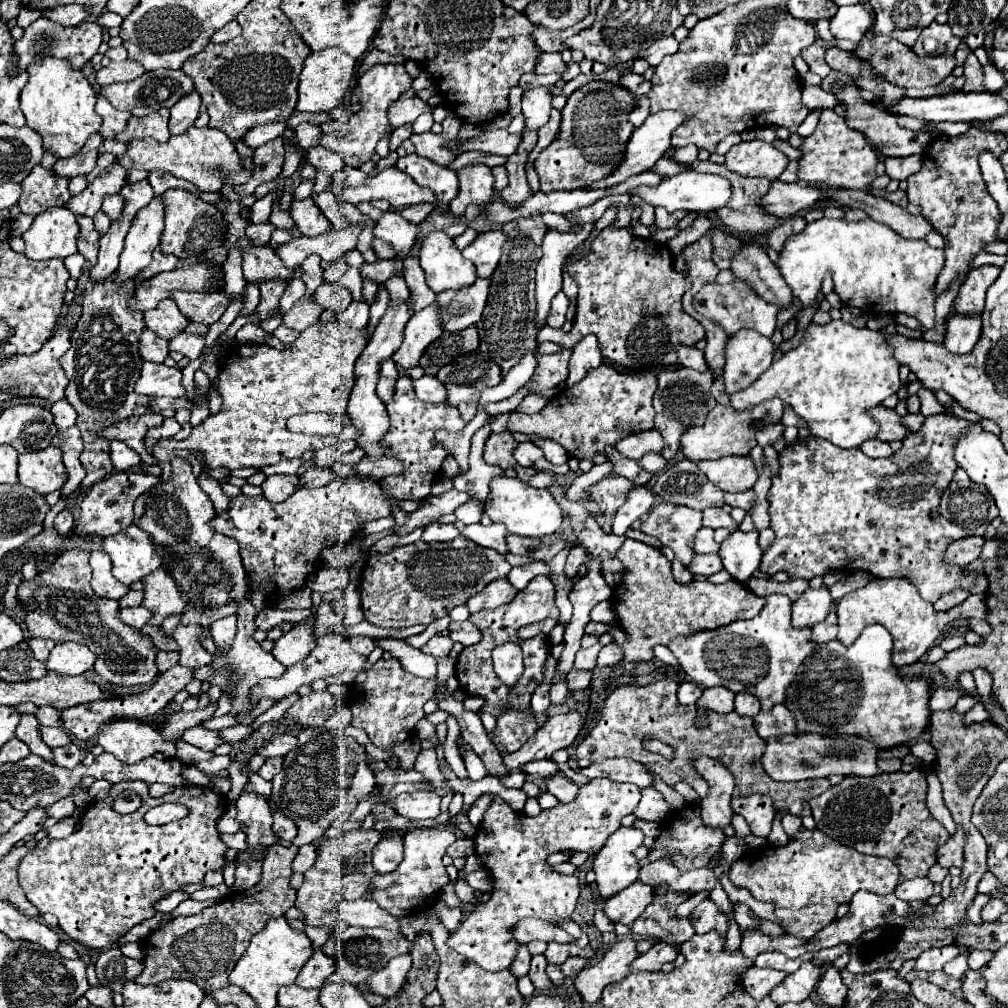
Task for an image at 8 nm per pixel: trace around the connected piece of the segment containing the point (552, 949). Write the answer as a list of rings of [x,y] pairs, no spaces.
[[[550,942],[548,944],[548,950],[544,952],[546,960],[550,964],[564,964],[568,956],[582,956],[585,958],[591,958],[595,955],[595,951],[592,948],[586,948],[586,950],[580,950],[576,944],[554,944]]]

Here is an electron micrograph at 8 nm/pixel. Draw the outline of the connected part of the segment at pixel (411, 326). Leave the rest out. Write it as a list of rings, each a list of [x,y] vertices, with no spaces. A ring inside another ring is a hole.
[[[428,306],[420,312],[416,312],[404,330],[404,342],[402,346],[392,354],[392,360],[398,364],[398,368],[408,370],[420,364],[422,352],[442,334],[442,328],[438,324],[438,308]]]

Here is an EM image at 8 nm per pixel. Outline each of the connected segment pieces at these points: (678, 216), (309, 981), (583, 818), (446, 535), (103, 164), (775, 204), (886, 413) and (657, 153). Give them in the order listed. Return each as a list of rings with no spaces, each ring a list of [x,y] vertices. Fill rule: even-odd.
[[[656,208],[656,228],[660,228],[660,230],[666,230],[666,228],[674,228],[674,226],[678,226],[678,222],[682,220],[686,216],[686,212],[674,212],[674,214],[670,214],[670,212],[666,212],[664,208]]]
[[[316,950],[314,956],[300,970],[300,974],[296,978],[296,986],[308,988],[308,990],[310,988],[320,988],[332,972],[334,972],[334,960],[326,954],[322,954],[320,950]]]
[[[596,778],[590,780],[586,786],[582,786],[578,790],[578,796],[568,802],[568,804],[556,804],[550,810],[542,810],[538,816],[530,818],[524,812],[516,812],[512,810],[502,798],[494,796],[490,808],[486,810],[482,824],[474,836],[474,844],[476,844],[476,856],[480,858],[482,866],[488,868],[490,878],[492,878],[492,894],[490,900],[484,904],[478,904],[464,922],[458,924],[456,930],[450,932],[448,944],[452,950],[460,952],[462,956],[466,956],[468,960],[476,962],[478,966],[482,966],[488,972],[502,972],[506,970],[512,960],[516,958],[516,950],[518,950],[518,942],[512,936],[512,928],[526,916],[532,918],[540,918],[546,920],[550,924],[558,924],[562,920],[570,920],[574,908],[576,908],[576,900],[580,894],[580,882],[576,875],[564,875],[553,870],[546,862],[546,858],[554,852],[564,852],[564,850],[580,850],[580,852],[598,852],[604,842],[608,840],[610,834],[614,834],[620,828],[620,820],[628,814],[632,814],[632,810],[638,806],[640,802],[640,788],[634,784],[618,784],[606,778]]]
[[[434,522],[430,526],[424,528],[422,540],[424,542],[448,542],[454,540],[458,536],[458,529],[452,524],[442,524],[442,522]]]
[[[102,154],[102,156],[98,156],[98,162],[96,162],[94,172],[90,172],[90,174],[86,176],[88,182],[92,182],[94,178],[98,178],[102,172],[106,172],[106,170],[114,164],[114,160],[116,160],[116,156],[112,156],[112,154]]]
[[[774,180],[770,184],[770,190],[766,198],[760,198],[760,206],[776,216],[776,218],[790,218],[800,210],[808,210],[818,202],[820,190],[814,186],[802,186],[802,184],[786,184],[780,180]]]
[[[884,406],[870,408],[870,416],[880,424],[880,430],[874,436],[876,440],[892,442],[892,440],[902,440],[904,436],[910,434],[910,432],[906,432],[906,428],[902,428],[900,416],[894,410],[890,410],[890,408],[884,408]]]
[[[656,112],[656,114],[650,114],[646,118],[646,122],[636,128],[628,140],[628,148],[624,152],[624,160],[620,162],[620,166],[616,166],[606,178],[590,184],[588,188],[610,188],[612,184],[618,184],[618,182],[624,182],[626,178],[634,176],[634,174],[640,174],[644,170],[648,170],[650,166],[654,166],[662,156],[664,152],[670,148],[670,136],[672,136],[672,130],[676,130],[686,118],[682,116],[682,112]]]

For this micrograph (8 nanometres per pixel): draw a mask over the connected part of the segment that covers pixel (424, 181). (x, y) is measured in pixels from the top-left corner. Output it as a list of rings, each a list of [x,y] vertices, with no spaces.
[[[408,154],[400,158],[396,162],[396,168],[400,172],[406,172],[416,184],[434,190],[440,200],[440,210],[448,212],[448,204],[458,192],[458,176],[454,170],[434,164],[418,154]]]

